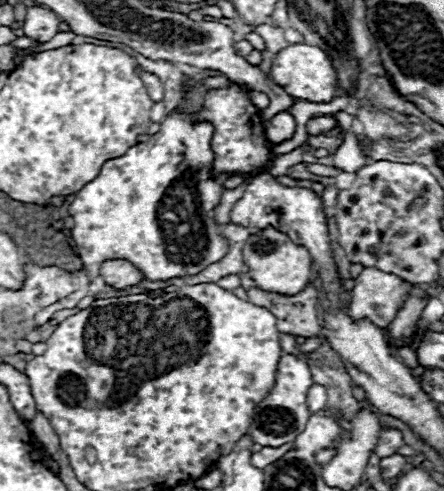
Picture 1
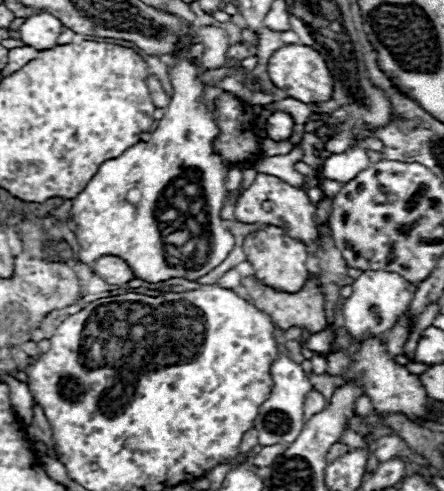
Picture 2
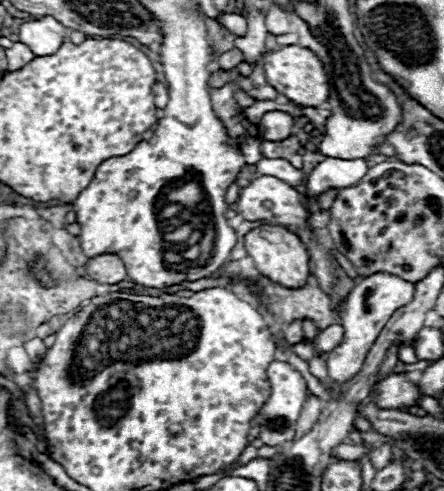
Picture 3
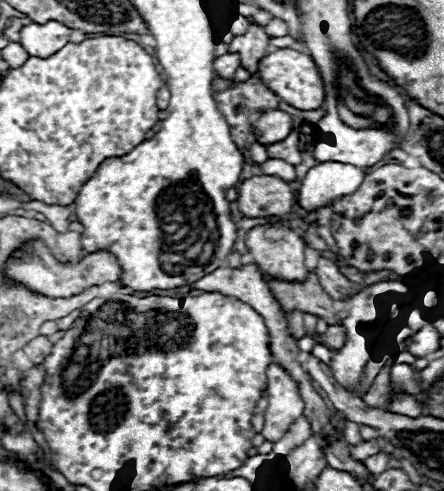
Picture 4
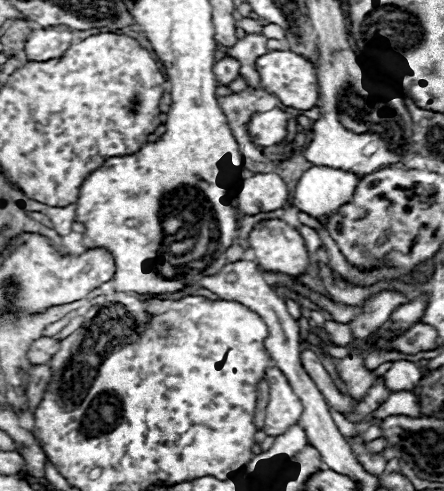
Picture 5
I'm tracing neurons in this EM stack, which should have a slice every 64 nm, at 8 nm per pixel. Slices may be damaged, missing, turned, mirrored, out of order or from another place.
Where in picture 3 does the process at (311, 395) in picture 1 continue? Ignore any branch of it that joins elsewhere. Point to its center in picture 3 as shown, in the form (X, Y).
(314, 406)

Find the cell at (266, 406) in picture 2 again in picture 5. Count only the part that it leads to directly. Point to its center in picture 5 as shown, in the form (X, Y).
(284, 409)

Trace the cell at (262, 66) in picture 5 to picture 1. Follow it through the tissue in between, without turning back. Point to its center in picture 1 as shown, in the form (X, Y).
(303, 71)

